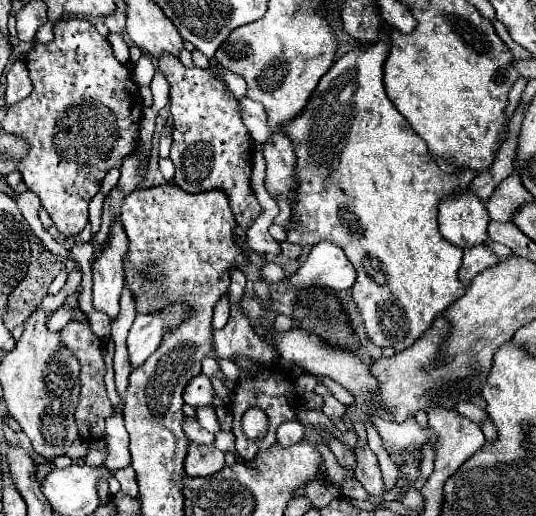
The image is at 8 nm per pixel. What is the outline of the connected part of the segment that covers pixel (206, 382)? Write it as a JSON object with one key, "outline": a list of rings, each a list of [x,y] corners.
{"outline":[[[205,374],[195,376],[187,384],[187,388],[183,392],[185,404],[189,404],[193,408],[197,408],[197,406],[213,406],[213,398],[215,398],[215,390],[213,390],[211,380]]]}

